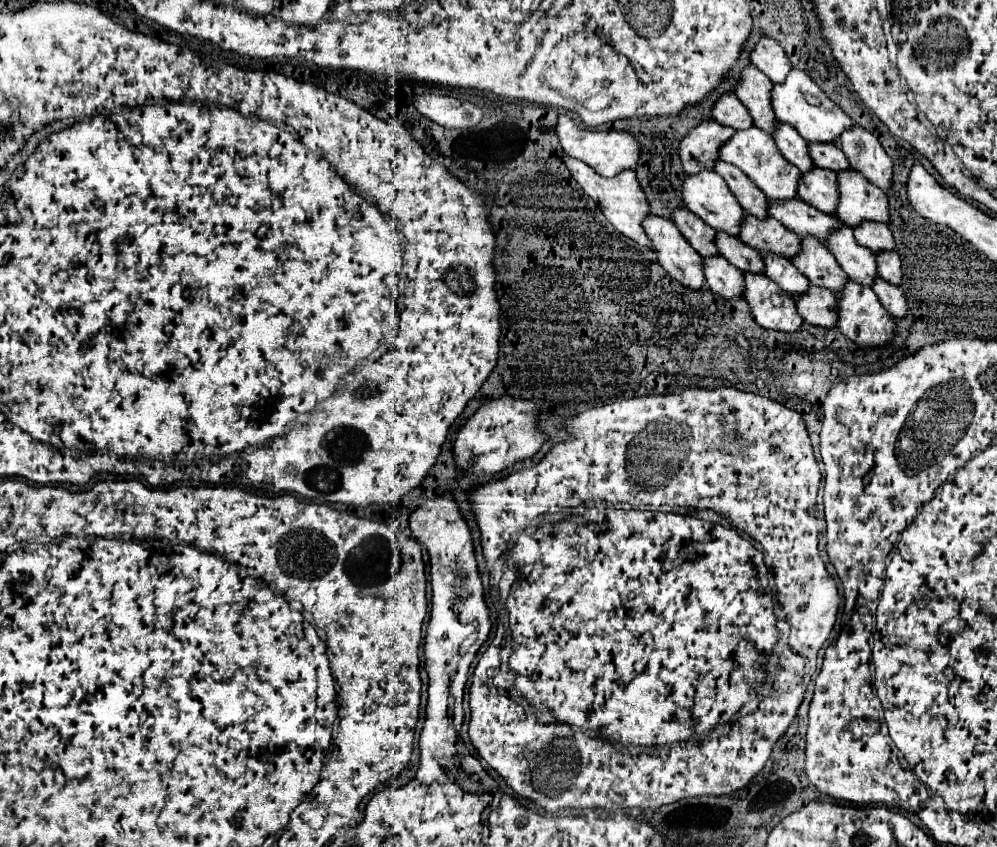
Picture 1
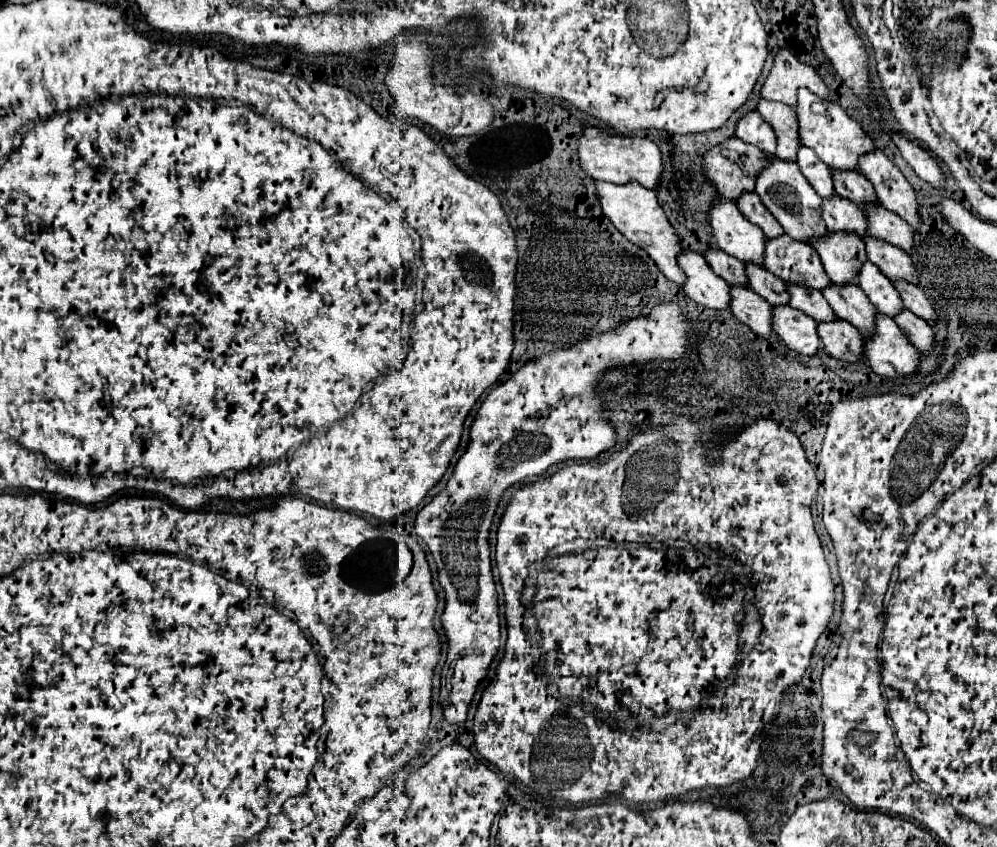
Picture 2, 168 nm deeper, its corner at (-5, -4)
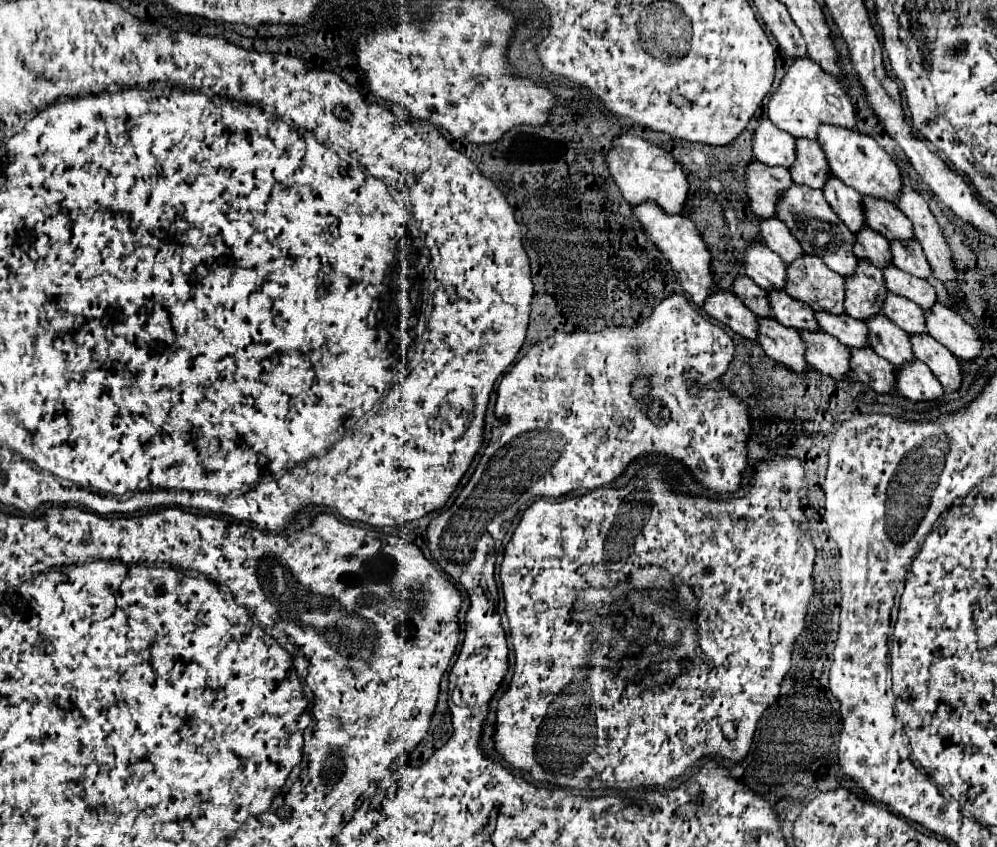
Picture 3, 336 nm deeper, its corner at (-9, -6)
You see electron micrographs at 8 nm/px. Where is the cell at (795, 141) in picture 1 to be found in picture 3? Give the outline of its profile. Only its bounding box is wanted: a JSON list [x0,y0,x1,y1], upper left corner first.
[821,174,867,232]

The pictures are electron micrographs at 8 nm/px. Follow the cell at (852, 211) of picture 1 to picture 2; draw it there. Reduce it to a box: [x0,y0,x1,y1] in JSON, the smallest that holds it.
[863,208,913,252]

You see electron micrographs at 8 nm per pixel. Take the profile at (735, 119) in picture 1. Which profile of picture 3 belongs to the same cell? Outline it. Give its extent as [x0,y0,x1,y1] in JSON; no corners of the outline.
[753,118,795,168]

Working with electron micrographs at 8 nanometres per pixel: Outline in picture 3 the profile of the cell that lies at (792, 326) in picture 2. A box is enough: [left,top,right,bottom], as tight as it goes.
[799,330,849,380]

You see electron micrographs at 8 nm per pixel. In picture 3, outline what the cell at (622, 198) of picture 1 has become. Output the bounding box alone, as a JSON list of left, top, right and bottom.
[631,200,715,306]

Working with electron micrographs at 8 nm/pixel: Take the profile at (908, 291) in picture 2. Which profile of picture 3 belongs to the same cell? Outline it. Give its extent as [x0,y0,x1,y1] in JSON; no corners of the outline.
[925,302,981,360]

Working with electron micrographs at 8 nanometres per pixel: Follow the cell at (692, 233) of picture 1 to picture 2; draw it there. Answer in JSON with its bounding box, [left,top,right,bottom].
[705,250,747,286]

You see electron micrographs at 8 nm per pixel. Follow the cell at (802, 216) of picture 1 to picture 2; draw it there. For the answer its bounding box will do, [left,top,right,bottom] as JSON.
[813,234,867,286]

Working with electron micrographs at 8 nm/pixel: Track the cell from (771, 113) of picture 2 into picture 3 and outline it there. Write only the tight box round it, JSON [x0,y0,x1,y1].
[789,138,829,188]

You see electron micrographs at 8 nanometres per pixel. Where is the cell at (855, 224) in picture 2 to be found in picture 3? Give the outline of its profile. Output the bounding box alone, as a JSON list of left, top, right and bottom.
[853,226,891,268]

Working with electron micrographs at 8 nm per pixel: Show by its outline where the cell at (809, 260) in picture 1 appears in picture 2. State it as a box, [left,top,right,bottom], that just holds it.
[823,284,877,336]

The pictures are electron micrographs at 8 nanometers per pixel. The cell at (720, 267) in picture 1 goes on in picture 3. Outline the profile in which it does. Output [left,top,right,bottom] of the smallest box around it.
[757,318,809,372]

